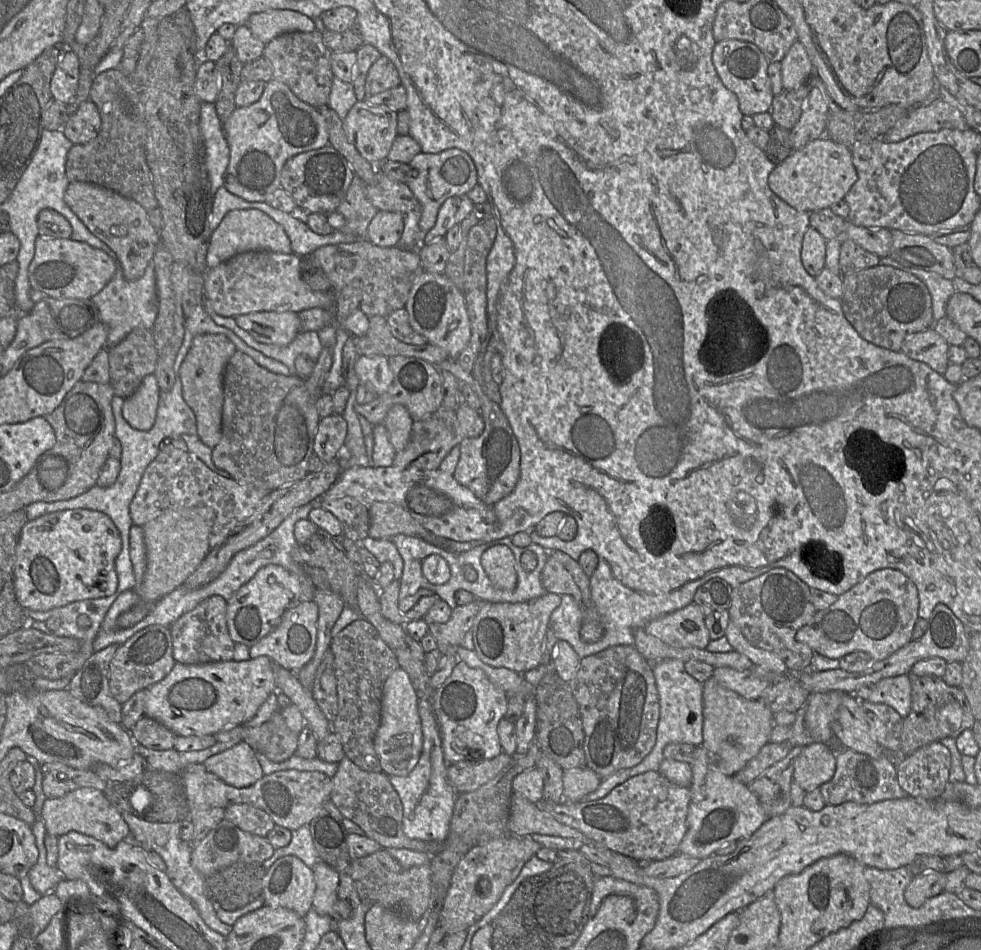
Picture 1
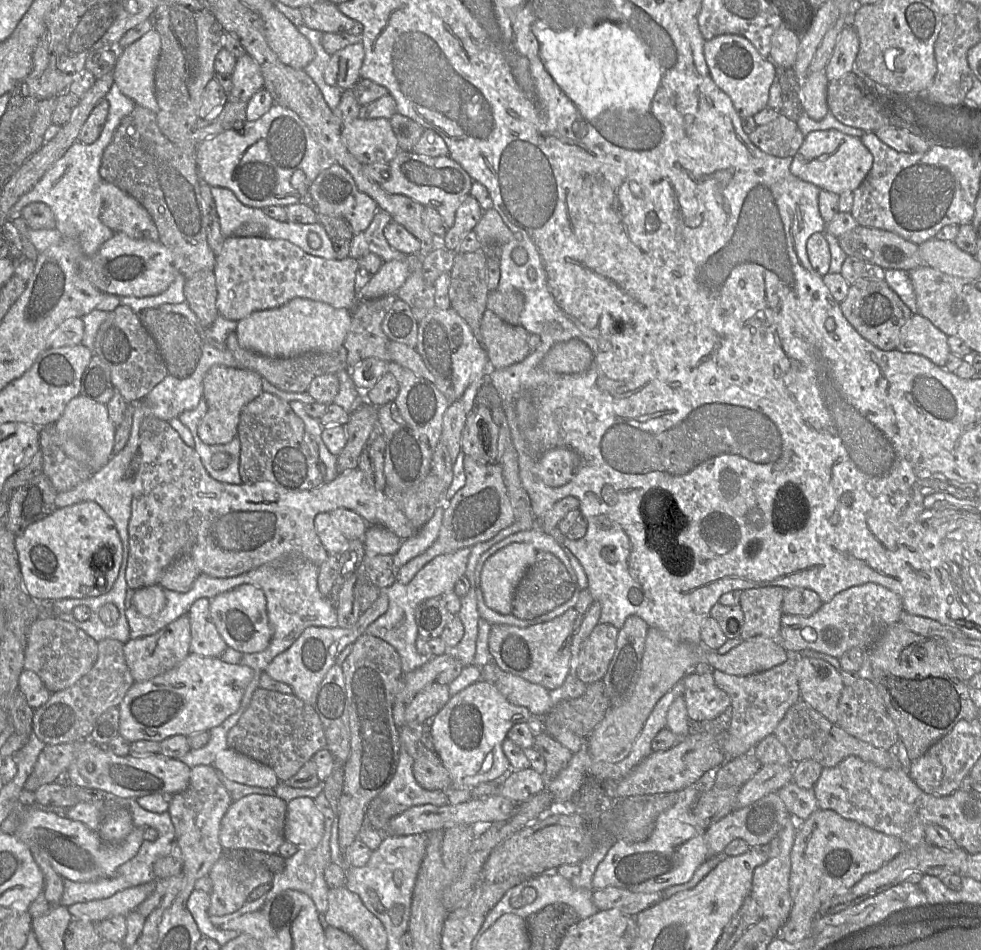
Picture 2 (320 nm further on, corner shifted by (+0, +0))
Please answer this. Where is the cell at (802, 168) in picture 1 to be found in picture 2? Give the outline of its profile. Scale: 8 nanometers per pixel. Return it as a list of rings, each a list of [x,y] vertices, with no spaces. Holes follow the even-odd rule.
[[[836,129],[819,130],[806,135],[801,147],[793,157],[790,172],[795,177],[812,183],[821,190],[835,194],[854,191],[860,186],[873,165],[873,155],[858,137],[844,134]]]

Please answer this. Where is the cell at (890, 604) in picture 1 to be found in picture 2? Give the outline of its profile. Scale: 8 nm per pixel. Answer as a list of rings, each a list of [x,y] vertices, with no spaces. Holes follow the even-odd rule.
[[[873,582],[852,586],[823,603],[811,616],[783,614],[782,647],[789,654],[814,650],[837,659],[852,648],[868,651],[889,626],[900,621],[902,612],[901,598],[889,588]]]

